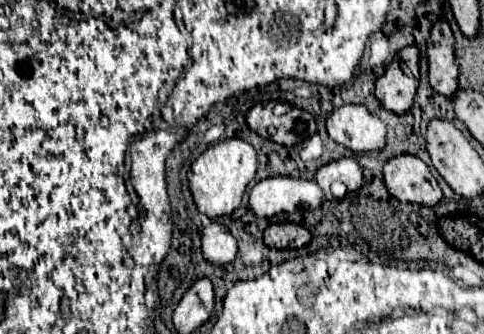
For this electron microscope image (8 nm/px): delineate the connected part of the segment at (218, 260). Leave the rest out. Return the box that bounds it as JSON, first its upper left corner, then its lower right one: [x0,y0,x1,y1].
[201,223,237,265]

